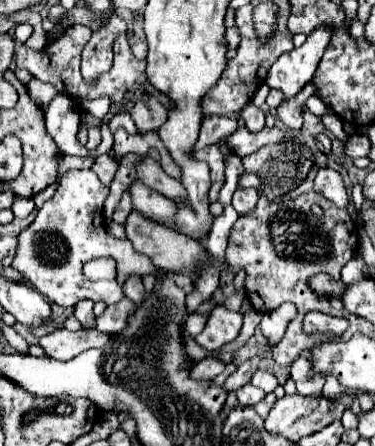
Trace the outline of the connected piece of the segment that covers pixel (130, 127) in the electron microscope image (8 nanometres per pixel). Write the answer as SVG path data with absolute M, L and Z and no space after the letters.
M122 113L122 115L116 115L110 123L108 123L108 127L110 127L110 131L112 133L116 133L120 127L122 129L126 129L128 131L128 135L136 135L138 131L136 131L136 125L134 125L134 121L132 121L131 115L128 113Z

